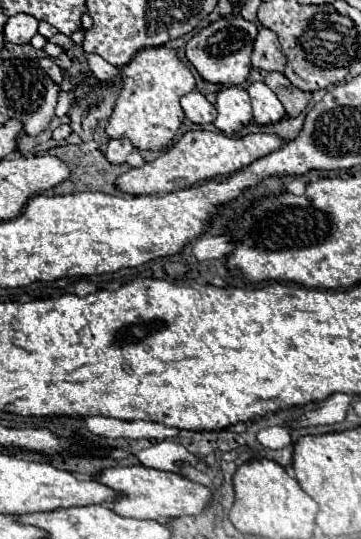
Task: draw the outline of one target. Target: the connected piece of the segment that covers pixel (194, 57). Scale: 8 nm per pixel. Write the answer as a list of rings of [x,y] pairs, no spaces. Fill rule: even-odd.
[[[234,16],[230,20],[216,20],[202,28],[196,36],[192,36],[186,44],[186,58],[198,70],[204,82],[224,84],[224,86],[240,86],[246,82],[250,72],[250,54],[254,46],[254,38],[258,34],[256,24]]]

